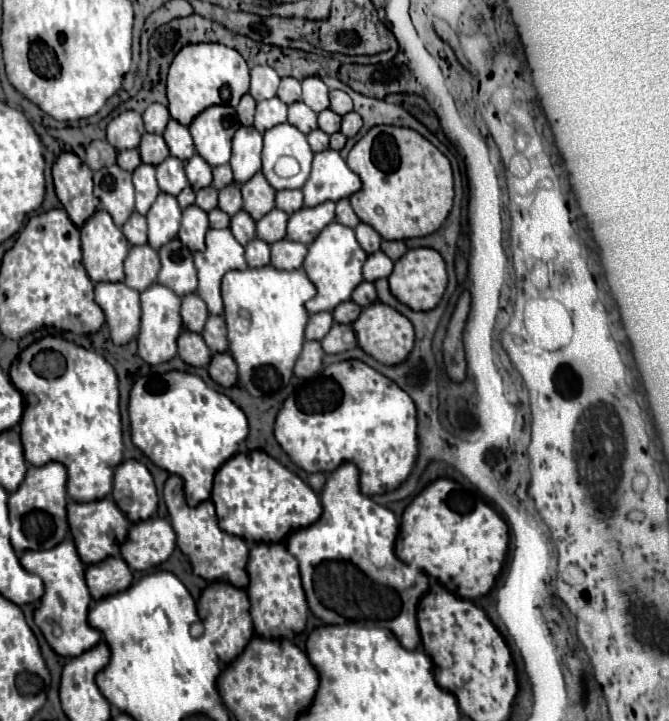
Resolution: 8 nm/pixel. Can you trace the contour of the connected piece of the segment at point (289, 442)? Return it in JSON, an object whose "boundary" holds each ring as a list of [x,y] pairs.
{"boundary":[[[337,362],[325,366],[319,374],[305,380],[299,390],[283,402],[283,408],[275,420],[275,438],[291,462],[305,472],[331,472],[343,462],[353,462],[361,470],[361,492],[365,496],[385,494],[407,480],[413,470],[413,462],[419,452],[417,408],[405,390],[365,362]]]}

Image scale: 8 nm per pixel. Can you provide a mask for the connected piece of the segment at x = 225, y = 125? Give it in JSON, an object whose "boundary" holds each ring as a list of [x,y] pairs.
{"boundary":[[[211,106],[191,122],[191,136],[197,152],[211,166],[227,164],[231,158],[231,140],[239,130],[239,120],[231,106]]]}

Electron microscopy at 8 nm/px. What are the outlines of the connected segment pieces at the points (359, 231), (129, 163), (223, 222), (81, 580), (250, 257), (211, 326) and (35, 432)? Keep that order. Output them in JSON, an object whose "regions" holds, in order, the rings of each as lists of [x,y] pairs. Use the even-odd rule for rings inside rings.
{"regions":[[[[359,224],[355,228],[355,234],[357,234],[357,240],[361,244],[361,248],[367,252],[367,254],[373,254],[373,252],[379,252],[381,250],[381,236],[367,224]]],[[[123,150],[123,152],[119,152],[117,164],[119,164],[123,170],[133,172],[133,170],[141,164],[141,154],[139,154],[139,150]]],[[[215,208],[209,212],[209,226],[211,228],[229,228],[229,224],[231,224],[231,218],[223,210]]],[[[67,540],[63,546],[55,546],[55,550],[27,550],[21,558],[21,566],[27,572],[37,574],[45,584],[45,594],[35,610],[35,622],[51,648],[61,656],[79,656],[99,644],[101,632],[87,622],[91,596],[85,584],[85,566],[75,550],[75,544]]],[[[255,238],[245,246],[245,258],[247,264],[251,268],[261,268],[261,266],[269,266],[271,264],[271,252],[269,252],[269,244]]],[[[209,316],[207,326],[201,332],[205,344],[213,352],[227,352],[229,350],[229,338],[227,338],[227,324],[223,316]]],[[[47,336],[17,356],[9,376],[27,400],[21,420],[25,460],[33,466],[43,466],[51,460],[61,462],[71,474],[67,478],[67,494],[75,502],[105,498],[113,486],[113,472],[123,462],[119,386],[113,366],[93,350],[61,336]],[[42,350],[57,351],[65,358],[65,372],[61,376],[47,380],[33,372],[31,360]]]]}

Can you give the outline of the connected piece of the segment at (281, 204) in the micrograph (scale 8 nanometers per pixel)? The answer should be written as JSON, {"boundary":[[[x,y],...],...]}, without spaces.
{"boundary":[[[279,190],[275,198],[275,206],[287,214],[293,214],[303,208],[303,192],[301,190]]]}

